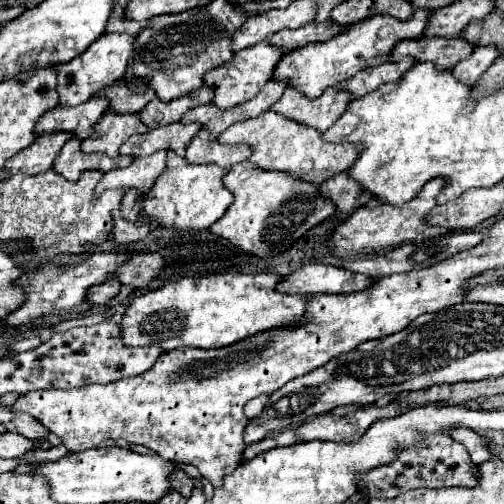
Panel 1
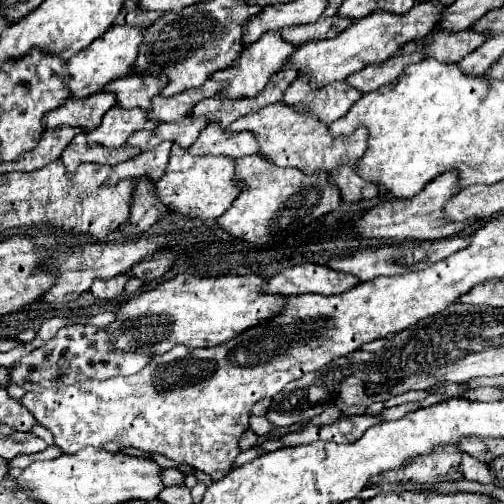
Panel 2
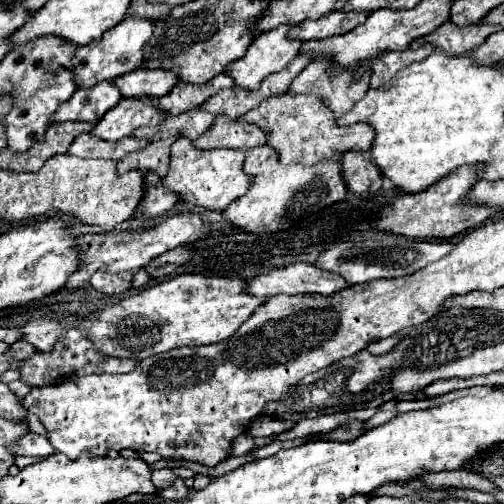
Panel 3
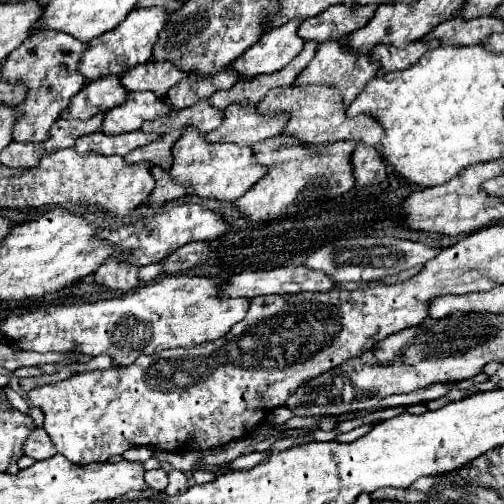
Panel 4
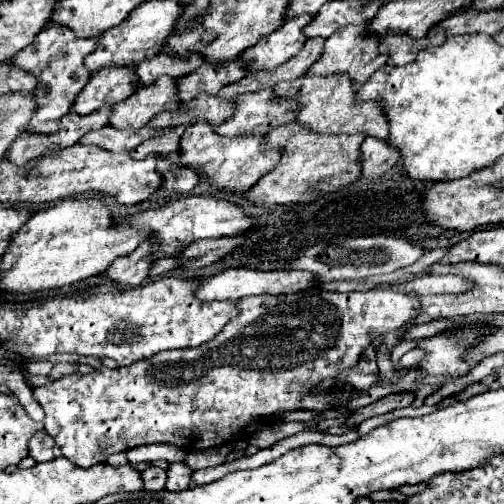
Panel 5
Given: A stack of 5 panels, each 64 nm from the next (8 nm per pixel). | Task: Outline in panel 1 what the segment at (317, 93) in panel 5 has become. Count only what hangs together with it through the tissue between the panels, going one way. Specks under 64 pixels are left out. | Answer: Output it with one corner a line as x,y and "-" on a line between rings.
266,110
256,118
248,118
232,124
218,136
218,140
222,144
248,142
248,146
252,148
252,156
250,156
252,164
264,170
288,170
294,176
300,176
302,180
308,180
314,184
322,184
324,180
328,180
328,176
348,170
362,152
360,144
326,142
322,138
322,132
318,132
316,128
296,122
292,118
286,118
274,110

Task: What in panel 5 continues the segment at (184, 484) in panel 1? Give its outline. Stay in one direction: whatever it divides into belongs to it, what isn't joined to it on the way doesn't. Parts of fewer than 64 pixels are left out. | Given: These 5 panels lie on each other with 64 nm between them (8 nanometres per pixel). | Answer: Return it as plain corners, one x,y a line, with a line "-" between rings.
150,466
142,472
142,480
144,480
146,490
162,490
166,484
166,470
158,466

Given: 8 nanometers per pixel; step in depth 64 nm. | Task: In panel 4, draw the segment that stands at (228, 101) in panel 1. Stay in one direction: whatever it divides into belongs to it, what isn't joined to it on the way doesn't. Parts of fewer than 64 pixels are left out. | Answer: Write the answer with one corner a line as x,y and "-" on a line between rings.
296,18
284,26
268,30
252,48
232,62
232,68
236,68
242,78
272,74
284,68
304,46
304,40
298,36
298,26
302,22
304,18

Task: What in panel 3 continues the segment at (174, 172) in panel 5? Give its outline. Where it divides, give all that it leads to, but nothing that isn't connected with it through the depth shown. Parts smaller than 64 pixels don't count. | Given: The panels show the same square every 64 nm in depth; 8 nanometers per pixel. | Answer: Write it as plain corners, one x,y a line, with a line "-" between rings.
148,172
146,174
146,194
136,212
138,212
138,216
146,216
146,218
162,216
178,200
180,200
180,194
176,194
168,186
164,186
162,176
158,176
156,172

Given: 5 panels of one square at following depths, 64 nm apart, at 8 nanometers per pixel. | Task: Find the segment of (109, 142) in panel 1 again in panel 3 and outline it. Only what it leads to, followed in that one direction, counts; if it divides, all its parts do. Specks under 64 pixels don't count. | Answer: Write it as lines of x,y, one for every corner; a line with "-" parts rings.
152,96
124,98
100,118
92,134
114,142
130,136
140,126
158,126
166,116
168,114
152,102

